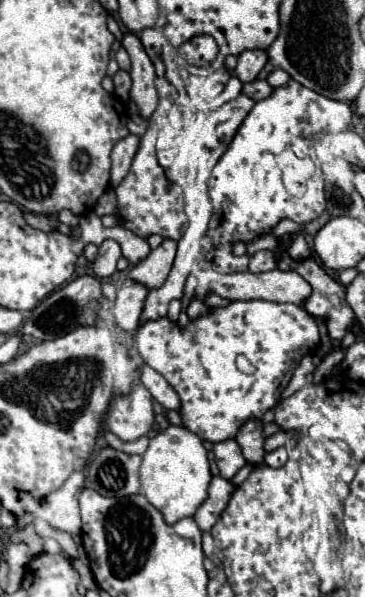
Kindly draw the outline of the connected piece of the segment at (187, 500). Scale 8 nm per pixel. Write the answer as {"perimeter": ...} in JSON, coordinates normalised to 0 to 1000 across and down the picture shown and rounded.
{"perimeter":[[[466,712],[455,722],[411,735],[411,745],[389,762],[389,779],[384,779],[389,826],[444,859],[460,879],[477,879],[482,873],[526,866],[537,859],[537,853],[570,832],[575,802],[581,796],[570,779],[570,759],[553,745],[553,735],[537,732],[526,722]]]}

